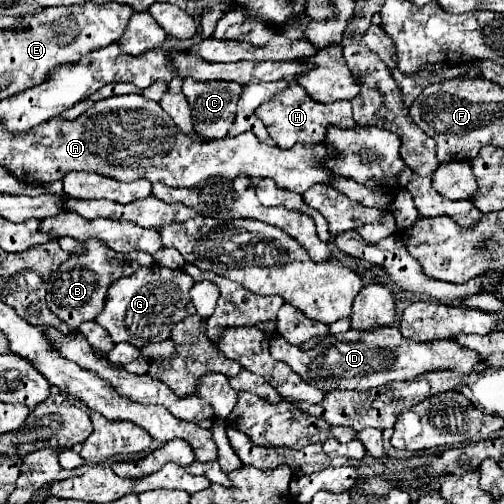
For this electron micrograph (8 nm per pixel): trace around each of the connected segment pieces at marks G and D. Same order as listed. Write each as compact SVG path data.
M159 265L143 267L133 275L111 283L105 297L105 307L95 321L107 329L113 343L125 341L139 349L147 343L159 343L171 335L175 323L195 315L195 307L189 299L193 285L195 281L183 269L167 269Z
M397 325L375 327L375 331L349 329L343 335L325 337L311 351L301 351L299 347L287 343L287 339L283 339L281 335L275 335L271 337L269 353L277 361L287 363L297 375L301 375L303 381L307 381L309 385L321 391L331 391L331 389L365 391L371 387L383 387L393 381L409 381L415 379L417 375L437 371L437 369L453 369L459 373L485 369L481 359L473 351L461 349L455 339L415 343L413 339L405 339L399 333Z

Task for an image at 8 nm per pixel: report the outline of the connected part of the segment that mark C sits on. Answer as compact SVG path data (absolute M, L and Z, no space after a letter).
M185 79L183 95L187 97L195 131L203 141L227 137L227 131L235 121L235 107L241 95L239 83L197 83L193 79Z

